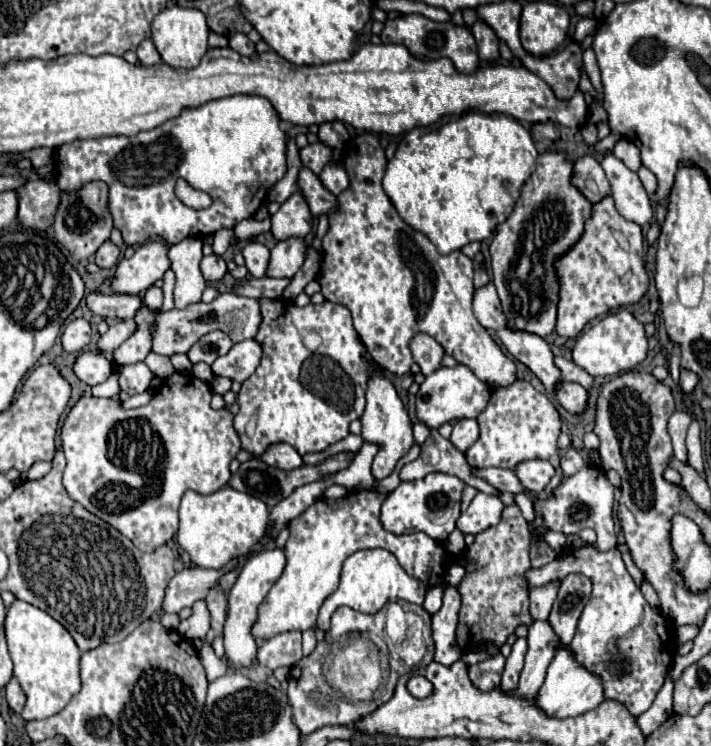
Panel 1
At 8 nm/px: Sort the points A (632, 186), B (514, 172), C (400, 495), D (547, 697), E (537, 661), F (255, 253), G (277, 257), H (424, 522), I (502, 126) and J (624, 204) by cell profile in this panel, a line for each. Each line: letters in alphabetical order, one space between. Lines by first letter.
A J
B I
C H
D
E
F
G

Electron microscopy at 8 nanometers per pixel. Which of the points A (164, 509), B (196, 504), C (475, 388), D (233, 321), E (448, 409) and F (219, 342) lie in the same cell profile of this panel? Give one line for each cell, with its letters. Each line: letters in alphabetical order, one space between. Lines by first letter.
A
B
C E
D
F

